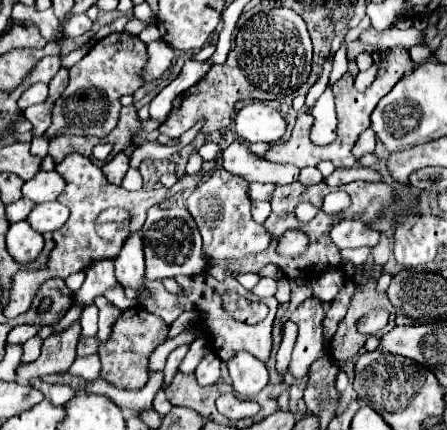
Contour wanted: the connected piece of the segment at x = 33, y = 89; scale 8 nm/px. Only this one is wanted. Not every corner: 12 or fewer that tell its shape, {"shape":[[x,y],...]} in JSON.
{"shape":[[48,84],[30,86],[18,100],[20,110],[44,102]]}

